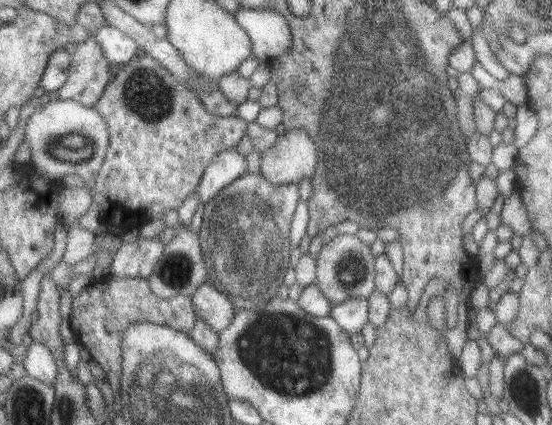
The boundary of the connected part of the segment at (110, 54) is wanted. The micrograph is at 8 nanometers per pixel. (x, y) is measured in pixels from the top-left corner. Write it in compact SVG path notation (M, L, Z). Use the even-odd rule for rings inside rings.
M101 26L95 31L93 38L108 64L125 64L139 54L137 42L114 27Z

